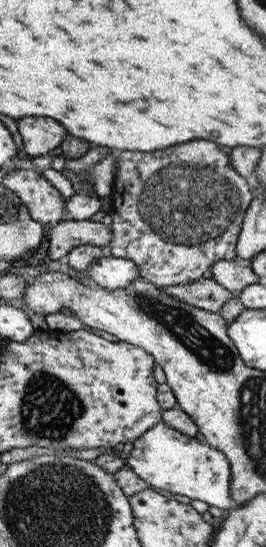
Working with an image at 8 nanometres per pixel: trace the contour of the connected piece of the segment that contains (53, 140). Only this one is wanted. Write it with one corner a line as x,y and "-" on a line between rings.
26,117
17,120
22,137
24,152
31,158
52,153
62,145
66,138
66,129
56,119
46,117

